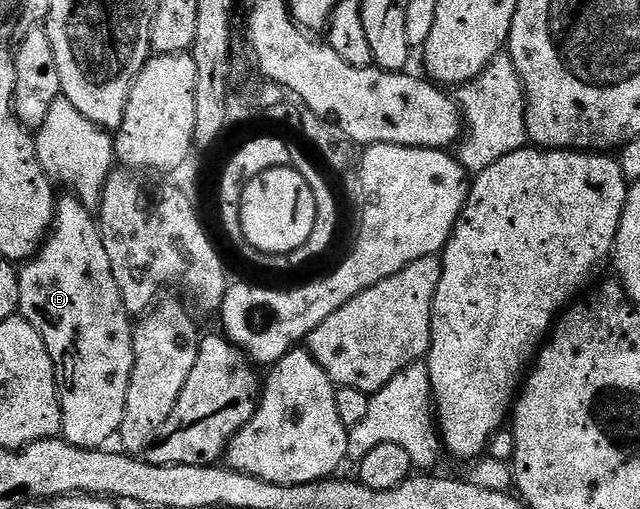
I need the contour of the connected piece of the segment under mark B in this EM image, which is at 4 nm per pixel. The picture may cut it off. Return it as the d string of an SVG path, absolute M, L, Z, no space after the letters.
M73 197L57 200L54 222L46 242L33 259L21 264L18 280L18 310L22 318L30 322L32 329L44 337L52 357L58 400L62 406L61 438L73 447L105 448L109 444L106 442L117 436L124 421L124 405L134 368L134 329L131 316L127 315L126 306L122 304L116 277L112 277L112 265L108 261L95 216L86 204Z

